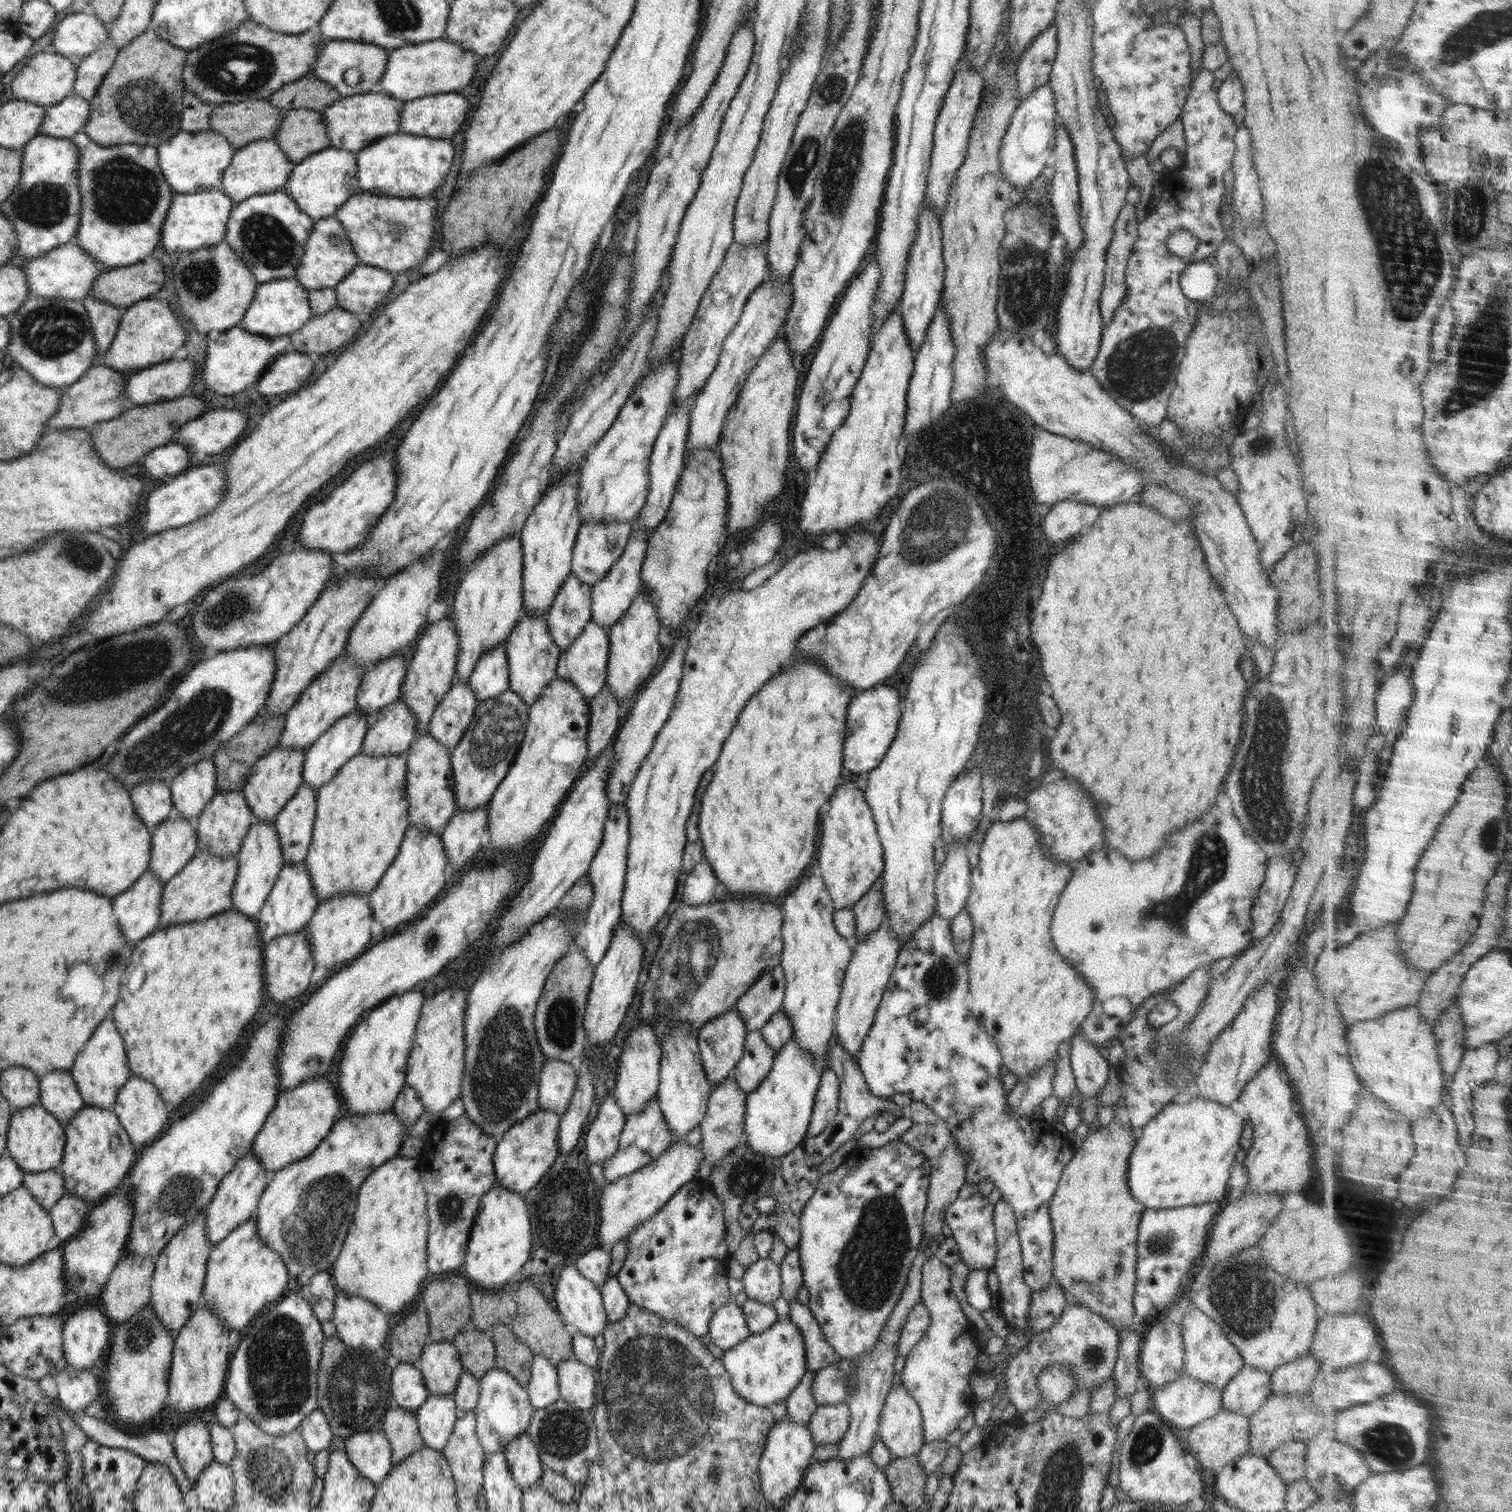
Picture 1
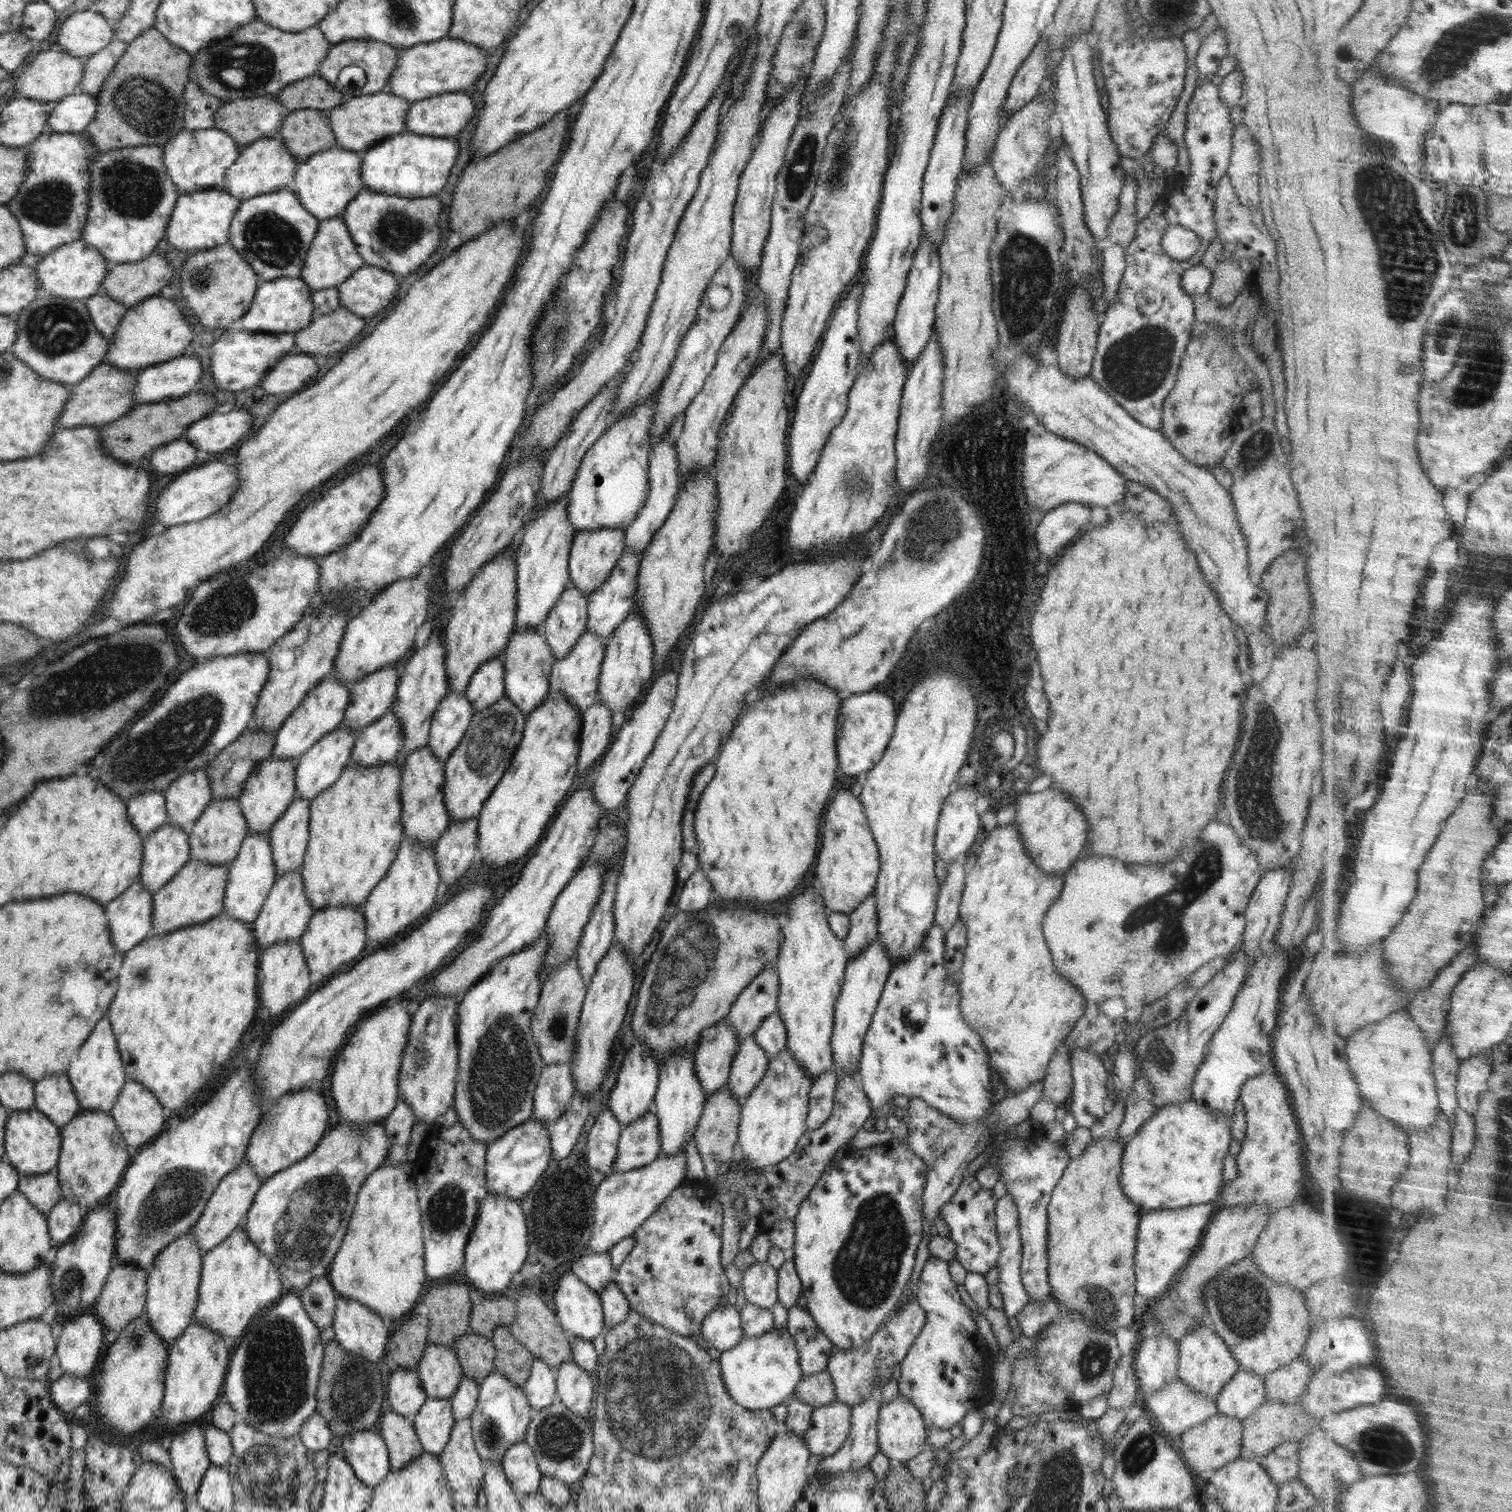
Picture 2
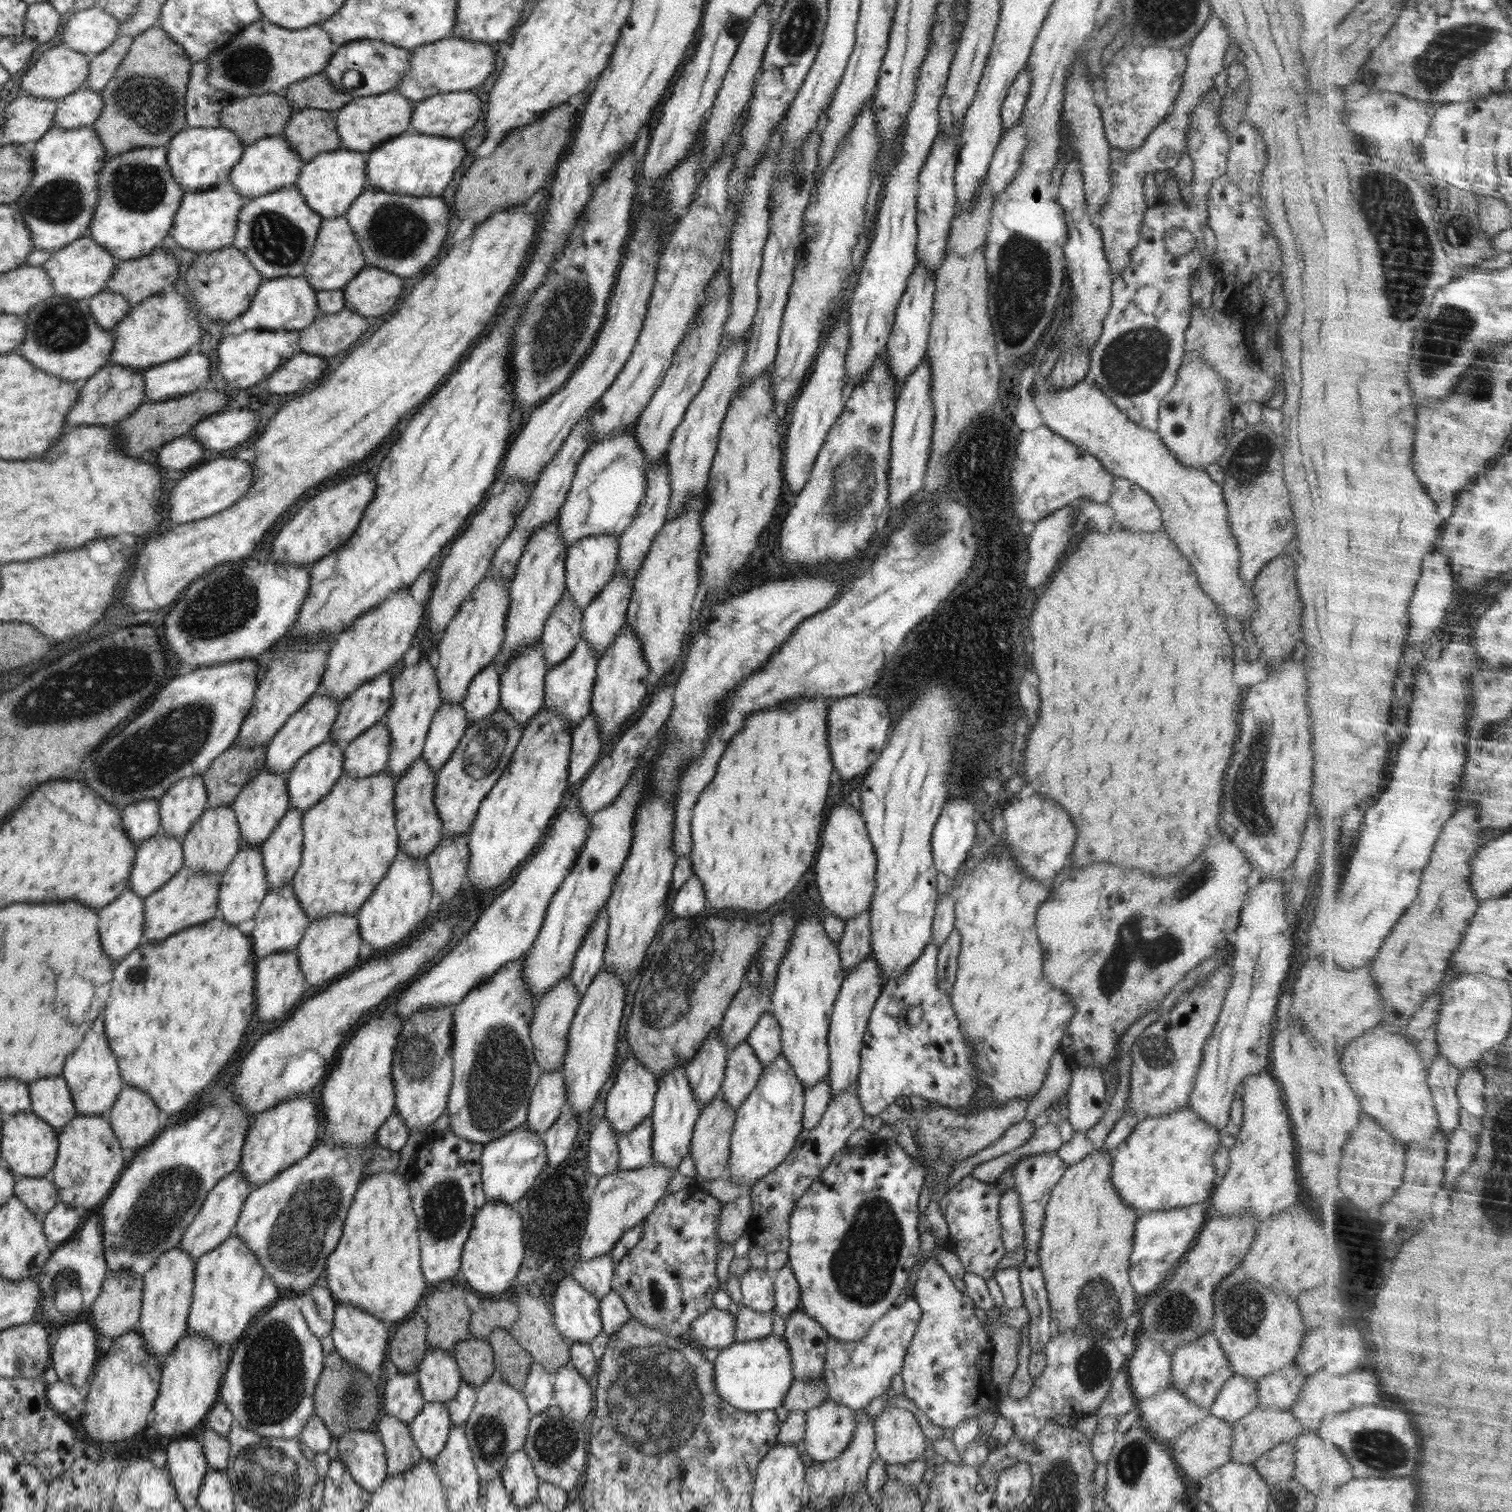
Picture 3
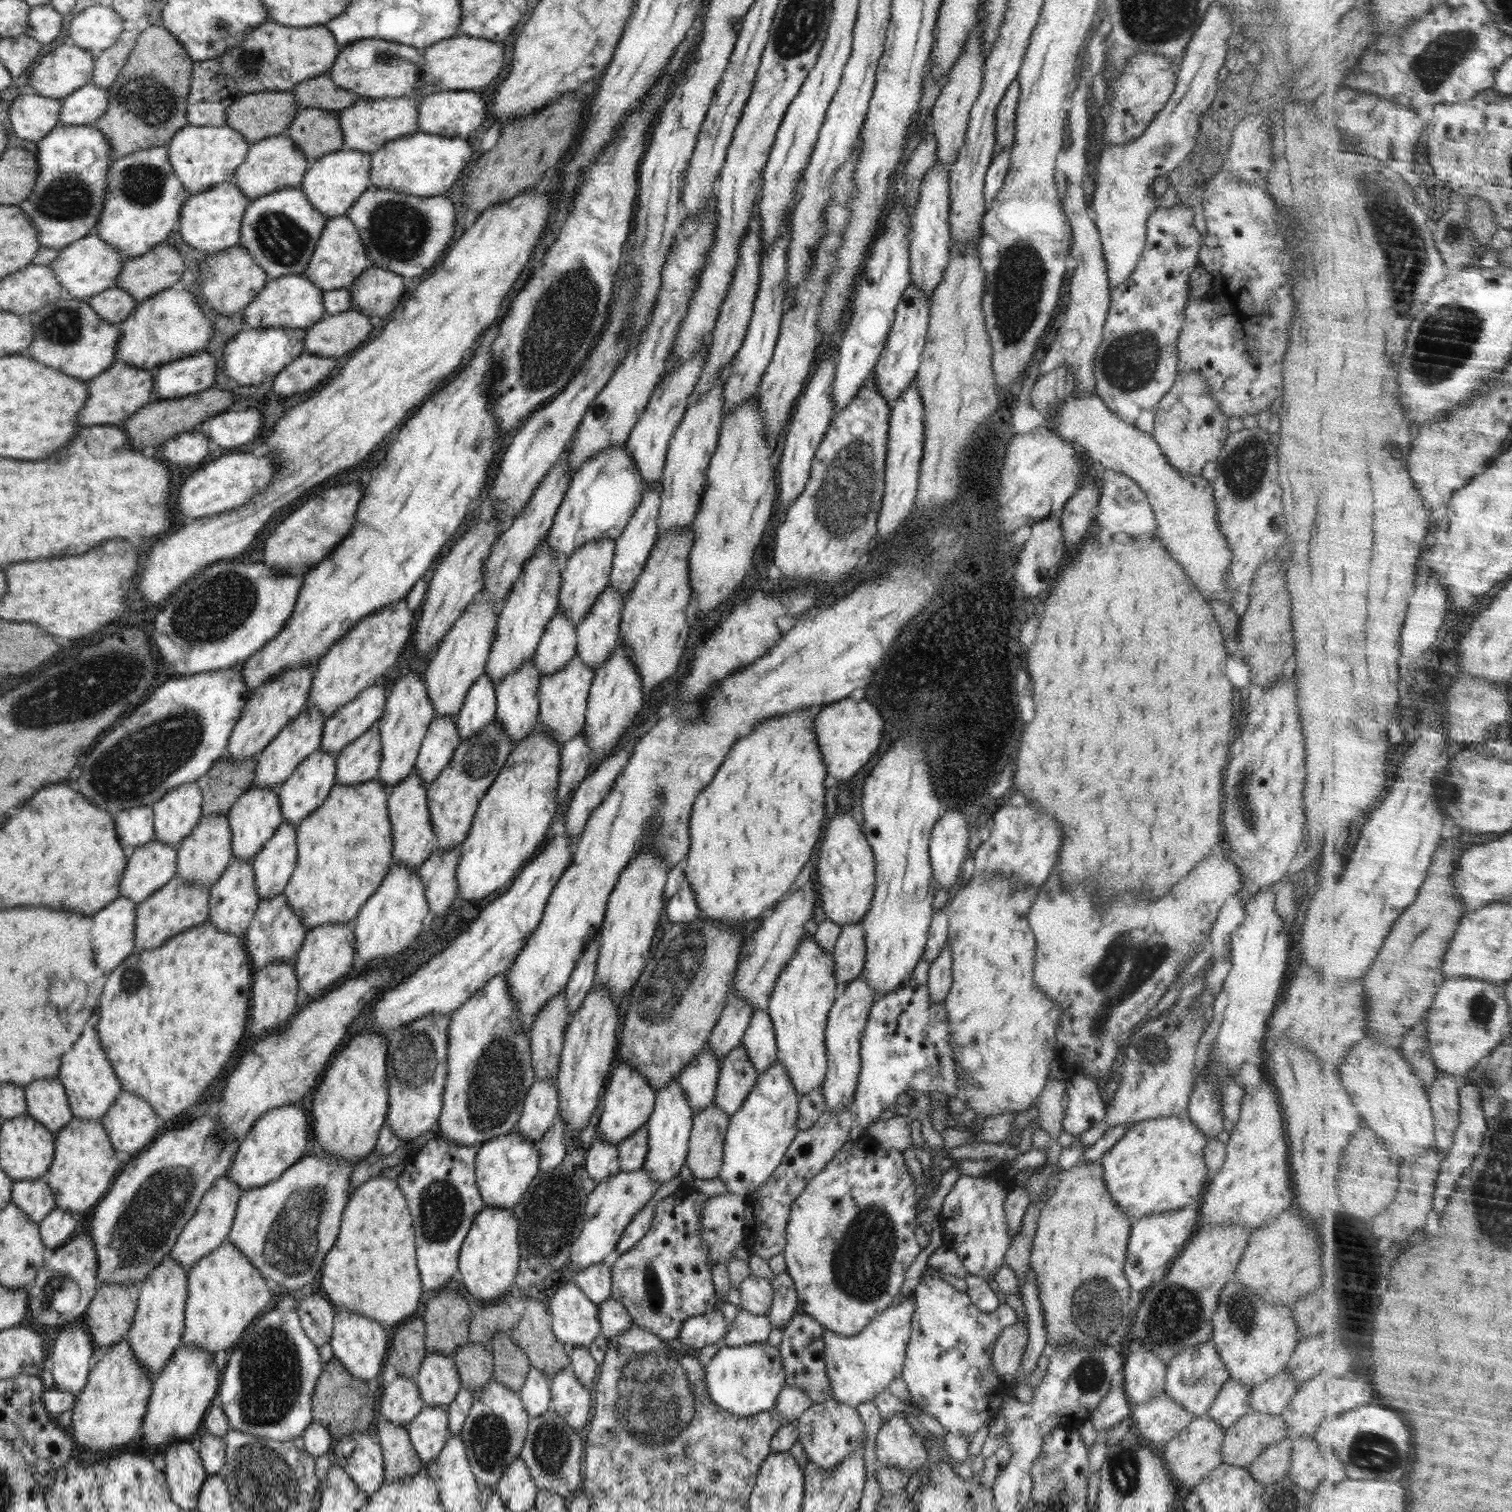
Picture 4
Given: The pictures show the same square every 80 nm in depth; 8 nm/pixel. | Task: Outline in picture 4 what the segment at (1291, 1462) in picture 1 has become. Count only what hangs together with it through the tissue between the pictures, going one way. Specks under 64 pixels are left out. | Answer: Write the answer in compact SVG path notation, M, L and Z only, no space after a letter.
M1288 1443L1270 1445L1260 1453L1253 1463L1246 1466L1253 1479L1260 1484L1272 1484L1280 1480L1291 1467L1291 1447Z

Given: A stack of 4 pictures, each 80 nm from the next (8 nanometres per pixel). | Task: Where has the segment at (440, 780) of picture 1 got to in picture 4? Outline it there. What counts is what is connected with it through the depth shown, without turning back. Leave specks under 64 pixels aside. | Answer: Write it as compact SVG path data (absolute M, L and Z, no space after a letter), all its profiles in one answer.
M410 773L398 785L391 786L388 791L388 813L392 825L393 865L419 867L431 857L437 849L430 813L428 813L428 796L426 783L418 777L418 773Z

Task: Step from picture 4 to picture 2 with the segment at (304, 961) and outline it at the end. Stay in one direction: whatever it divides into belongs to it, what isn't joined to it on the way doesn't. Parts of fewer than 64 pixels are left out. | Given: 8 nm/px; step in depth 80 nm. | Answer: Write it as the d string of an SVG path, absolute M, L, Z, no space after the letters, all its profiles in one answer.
M362 904L315 911L299 939L309 972L321 972L325 981L349 968L363 956L371 948L366 936L365 920Z

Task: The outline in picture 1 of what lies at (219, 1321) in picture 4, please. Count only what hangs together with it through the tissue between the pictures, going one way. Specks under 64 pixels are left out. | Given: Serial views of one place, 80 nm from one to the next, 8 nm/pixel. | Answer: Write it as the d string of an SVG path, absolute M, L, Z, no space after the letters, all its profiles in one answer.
M250 1218L212 1247L206 1264L202 1301L224 1321L230 1332L244 1333L250 1322L286 1294L288 1280L290 1275L282 1258L259 1239L255 1219Z

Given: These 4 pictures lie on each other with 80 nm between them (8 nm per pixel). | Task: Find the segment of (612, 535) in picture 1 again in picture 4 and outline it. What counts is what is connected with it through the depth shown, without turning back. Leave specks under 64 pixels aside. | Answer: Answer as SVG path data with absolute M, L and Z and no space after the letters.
M615 539L590 540L563 561L558 604L565 609L565 615L569 616L574 624L580 624L584 620L586 613L604 592L606 585L609 584L614 553Z

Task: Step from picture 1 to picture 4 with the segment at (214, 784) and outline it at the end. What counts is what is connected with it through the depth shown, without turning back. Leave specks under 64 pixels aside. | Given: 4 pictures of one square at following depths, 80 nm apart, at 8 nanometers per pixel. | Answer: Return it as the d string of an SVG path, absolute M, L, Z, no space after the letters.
M197 782L171 789L161 800L154 802L155 840L178 847L194 830L202 817L204 798Z

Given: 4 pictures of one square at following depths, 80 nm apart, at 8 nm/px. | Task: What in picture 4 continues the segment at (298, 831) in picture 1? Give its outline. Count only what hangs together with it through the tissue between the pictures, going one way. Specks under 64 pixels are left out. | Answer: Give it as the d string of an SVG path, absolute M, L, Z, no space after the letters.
M283 820L274 836L254 856L254 882L258 896L274 898L283 894L297 863L296 826Z

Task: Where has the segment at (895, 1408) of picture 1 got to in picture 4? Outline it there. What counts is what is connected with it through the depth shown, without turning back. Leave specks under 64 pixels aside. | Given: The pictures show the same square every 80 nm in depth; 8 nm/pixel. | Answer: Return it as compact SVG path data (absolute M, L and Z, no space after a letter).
M896 1413L884 1421L876 1437L876 1456L880 1465L919 1472L927 1460L927 1442Z

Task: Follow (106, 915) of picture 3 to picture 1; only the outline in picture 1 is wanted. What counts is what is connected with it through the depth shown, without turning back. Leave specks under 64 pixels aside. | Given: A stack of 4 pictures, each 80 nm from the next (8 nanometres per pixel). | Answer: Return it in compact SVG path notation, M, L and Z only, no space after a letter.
M147 870L130 888L113 897L115 918L129 942L137 943L158 928L164 885L165 882Z

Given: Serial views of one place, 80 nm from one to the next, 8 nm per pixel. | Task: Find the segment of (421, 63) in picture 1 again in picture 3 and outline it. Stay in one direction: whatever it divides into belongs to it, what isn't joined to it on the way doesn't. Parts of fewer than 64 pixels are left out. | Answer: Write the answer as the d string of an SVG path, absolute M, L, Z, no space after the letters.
M450 36L424 44L411 51L410 70L399 82L396 93L413 102L446 92L467 92L480 86L492 74L498 50L492 50L482 41L462 40Z

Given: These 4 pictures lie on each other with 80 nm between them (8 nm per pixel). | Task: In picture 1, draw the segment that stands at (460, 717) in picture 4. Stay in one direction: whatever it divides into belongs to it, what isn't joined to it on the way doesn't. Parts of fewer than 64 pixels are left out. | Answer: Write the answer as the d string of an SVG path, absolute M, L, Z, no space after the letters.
M502 644L487 650L478 659L467 682L478 704L509 690L509 666Z

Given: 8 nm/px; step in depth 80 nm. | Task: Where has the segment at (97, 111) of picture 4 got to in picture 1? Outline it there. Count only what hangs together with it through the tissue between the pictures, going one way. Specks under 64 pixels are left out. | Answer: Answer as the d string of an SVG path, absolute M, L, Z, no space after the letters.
M70 94L56 105L45 109L40 133L56 138L72 139L90 116L89 102Z

